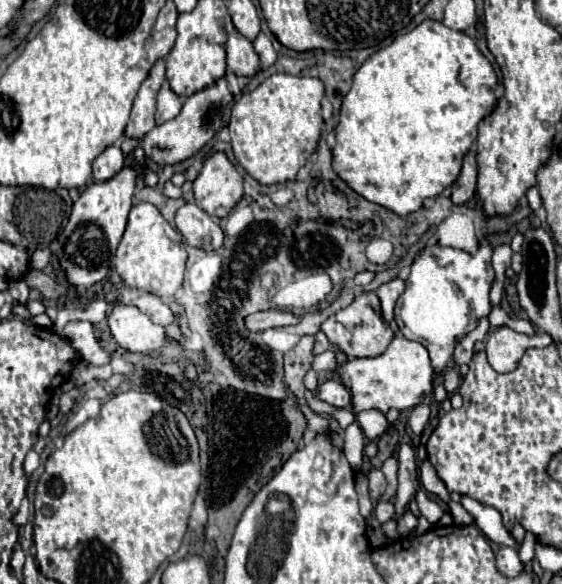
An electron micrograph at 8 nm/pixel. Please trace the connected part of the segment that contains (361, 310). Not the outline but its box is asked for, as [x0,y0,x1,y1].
[322,292,394,358]

